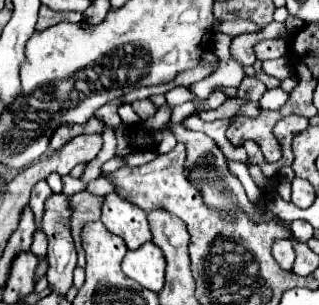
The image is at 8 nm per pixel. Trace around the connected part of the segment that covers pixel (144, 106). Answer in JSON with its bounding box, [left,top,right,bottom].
[132,99,156,119]

